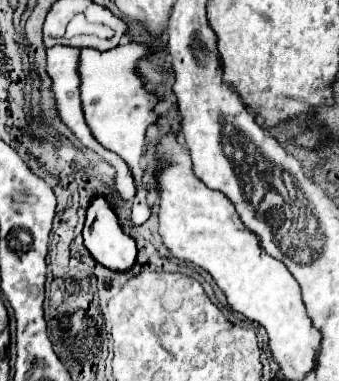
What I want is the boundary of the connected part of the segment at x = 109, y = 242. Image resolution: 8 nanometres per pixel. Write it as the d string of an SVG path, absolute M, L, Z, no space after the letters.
M101 196L87 208L83 240L95 262L113 272L127 272L137 262L135 240L121 230L115 212Z

